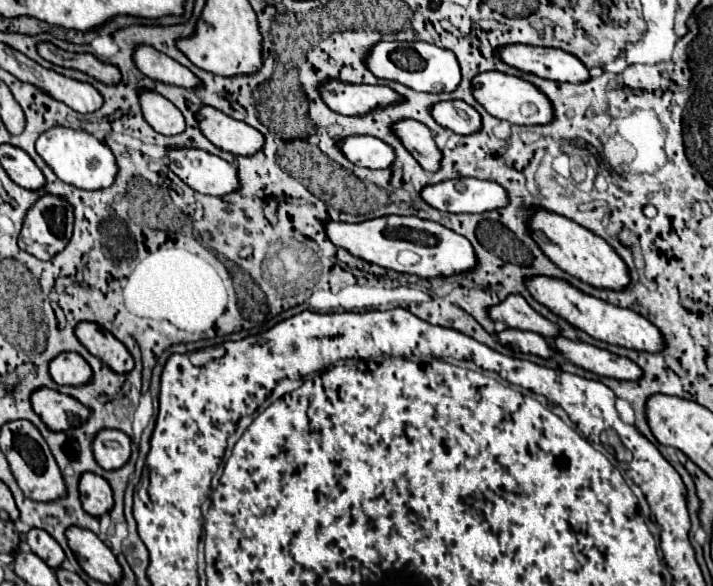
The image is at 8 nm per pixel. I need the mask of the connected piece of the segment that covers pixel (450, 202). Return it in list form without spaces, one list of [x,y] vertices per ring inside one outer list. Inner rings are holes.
[[[478,178],[444,180],[440,184],[426,186],[422,190],[422,198],[438,210],[456,214],[480,214],[504,208],[510,202],[504,186],[492,180]]]

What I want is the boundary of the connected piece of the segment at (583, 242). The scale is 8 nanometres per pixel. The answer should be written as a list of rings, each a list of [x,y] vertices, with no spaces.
[[[534,208],[534,216],[530,220],[530,232],[544,254],[560,266],[564,272],[580,278],[582,282],[600,288],[600,290],[624,290],[630,284],[630,270],[626,262],[616,254],[616,250],[594,232],[582,228],[580,224],[572,222],[570,218],[558,216],[554,212],[546,212]]]

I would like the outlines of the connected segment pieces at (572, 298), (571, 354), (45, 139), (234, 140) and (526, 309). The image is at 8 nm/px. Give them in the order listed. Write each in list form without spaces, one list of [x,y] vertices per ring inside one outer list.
[[[536,276],[536,278],[528,278],[526,286],[540,304],[548,306],[552,312],[566,318],[572,326],[588,332],[596,340],[616,344],[616,346],[624,346],[624,348],[630,348],[630,350],[644,350],[644,352],[652,352],[652,354],[662,352],[664,346],[666,346],[660,330],[652,322],[648,322],[644,316],[636,314],[634,310],[618,308],[618,306],[612,306],[604,300],[588,296],[588,294],[576,290],[574,286],[570,286],[568,282],[558,280],[558,278]]]
[[[556,338],[554,348],[562,356],[572,360],[576,366],[582,366],[584,370],[590,370],[598,376],[608,376],[608,378],[616,378],[616,380],[630,380],[630,382],[636,382],[644,376],[640,366],[636,366],[636,362],[632,362],[630,358],[616,356],[616,354],[602,350],[602,348],[596,348],[592,344],[572,342],[568,338]]]
[[[54,126],[46,130],[38,142],[36,142],[36,152],[46,160],[46,164],[54,170],[54,174],[60,180],[66,180],[66,184],[72,184],[82,190],[102,190],[114,184],[118,166],[116,166],[116,156],[108,148],[106,142],[98,140],[86,130],[74,130],[74,128],[62,128]]]
[[[204,106],[198,112],[198,122],[202,134],[216,148],[226,150],[234,156],[252,156],[264,146],[264,134],[260,134],[246,122],[226,116],[224,112],[212,106]]]
[[[514,294],[508,296],[504,302],[500,302],[498,306],[490,308],[490,318],[494,322],[502,322],[510,328],[518,328],[518,330],[530,330],[536,334],[542,334],[546,338],[556,338],[560,336],[560,328],[550,322],[548,318],[544,318],[542,314],[538,314],[522,296]]]

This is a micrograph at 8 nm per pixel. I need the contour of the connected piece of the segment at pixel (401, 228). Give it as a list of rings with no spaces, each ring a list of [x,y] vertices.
[[[384,216],[360,224],[328,222],[326,234],[332,240],[332,244],[348,250],[356,258],[378,264],[382,268],[390,268],[402,274],[414,274],[428,280],[438,276],[462,274],[474,270],[476,266],[476,252],[464,236],[432,220],[422,220],[418,216]]]

